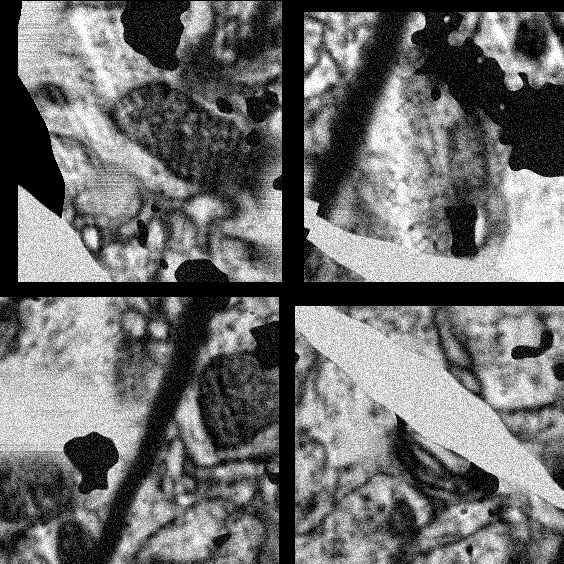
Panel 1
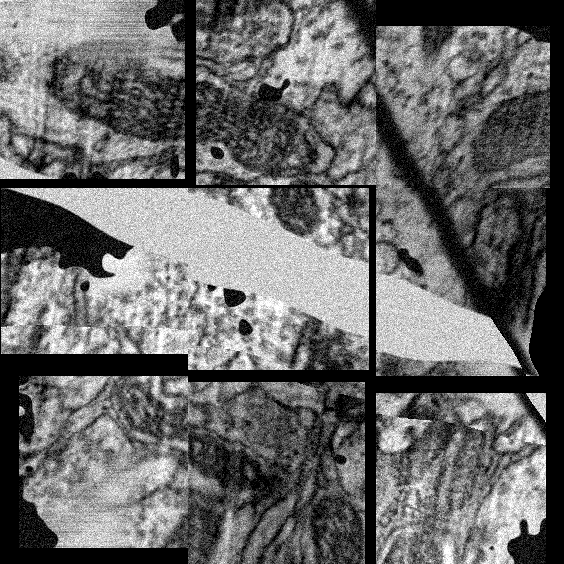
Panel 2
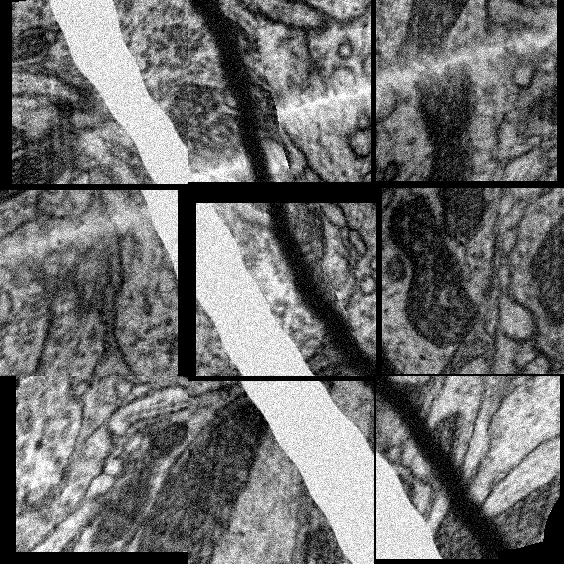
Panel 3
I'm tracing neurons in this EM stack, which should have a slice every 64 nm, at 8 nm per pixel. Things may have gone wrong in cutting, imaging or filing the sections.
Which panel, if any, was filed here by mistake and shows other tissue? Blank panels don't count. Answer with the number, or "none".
none

